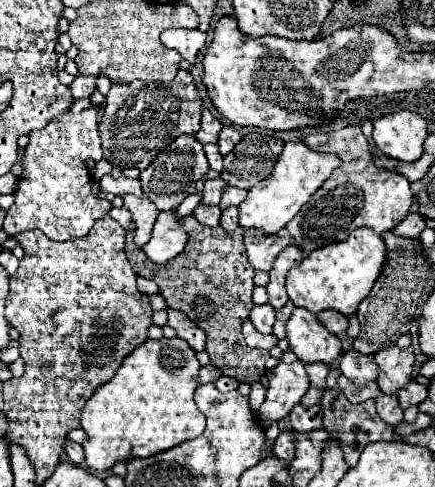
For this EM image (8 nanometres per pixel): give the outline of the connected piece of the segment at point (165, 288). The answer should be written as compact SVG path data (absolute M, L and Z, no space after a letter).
M195 216L181 218L181 226L189 234L187 246L167 264L157 266L151 262L143 262L143 252L135 244L125 246L127 260L131 262L135 274L159 284L161 296L165 298L169 308L181 310L207 332L207 352L213 366L221 368L223 374L233 376L239 382L261 382L261 376L267 370L265 360L269 358L269 351L245 346L241 334L241 322L253 308L251 294L255 288L255 268L251 266L243 244L245 230L241 228L235 232L227 232L221 230L221 226L205 228L197 222Z

